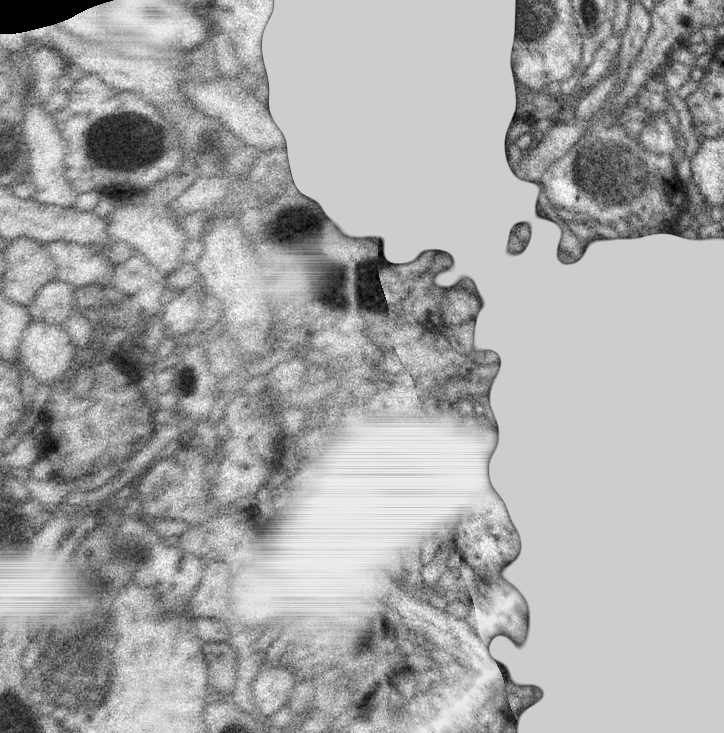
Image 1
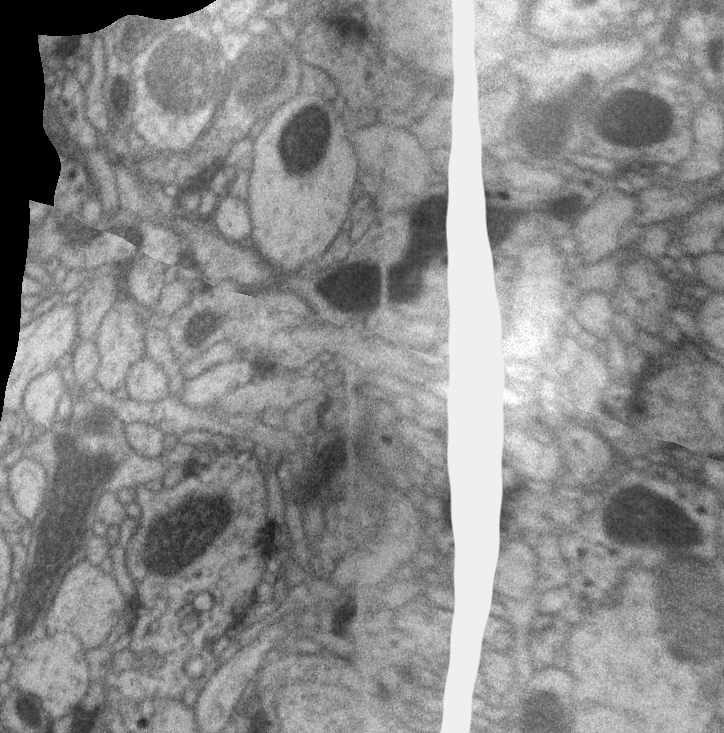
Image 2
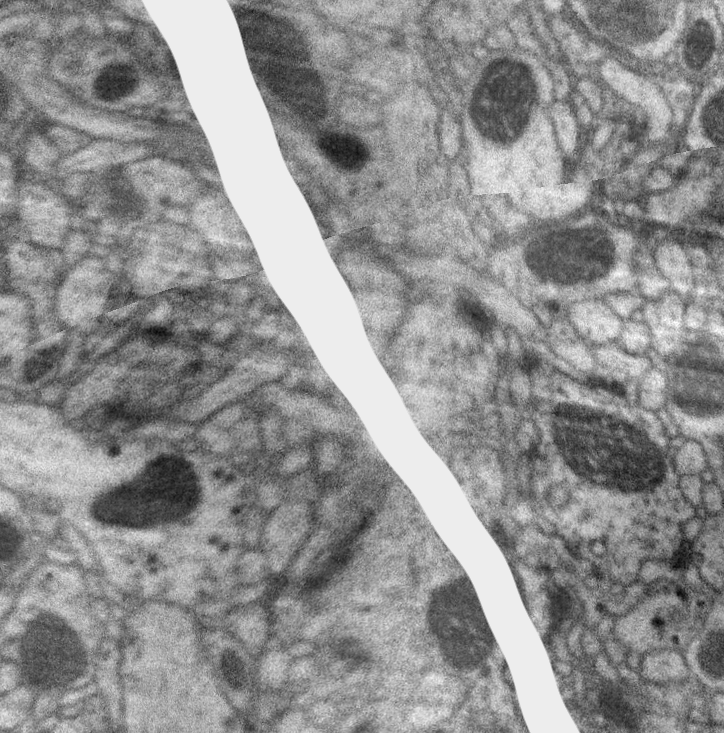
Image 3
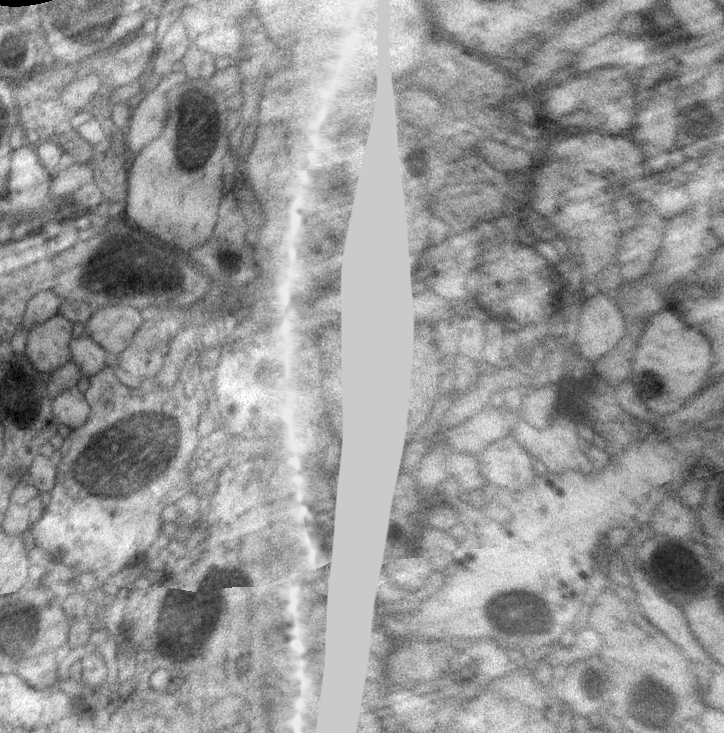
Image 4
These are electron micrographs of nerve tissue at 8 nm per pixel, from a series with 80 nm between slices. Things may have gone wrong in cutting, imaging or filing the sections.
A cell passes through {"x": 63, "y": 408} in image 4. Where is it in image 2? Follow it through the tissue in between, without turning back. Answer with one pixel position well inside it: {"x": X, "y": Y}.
{"x": 145, "y": 440}

